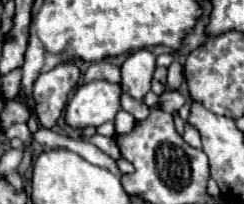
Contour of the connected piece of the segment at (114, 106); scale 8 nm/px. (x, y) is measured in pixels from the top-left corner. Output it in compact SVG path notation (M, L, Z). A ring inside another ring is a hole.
M90 81L78 87L66 107L66 123L74 129L112 121L122 109L122 87L110 81Z

